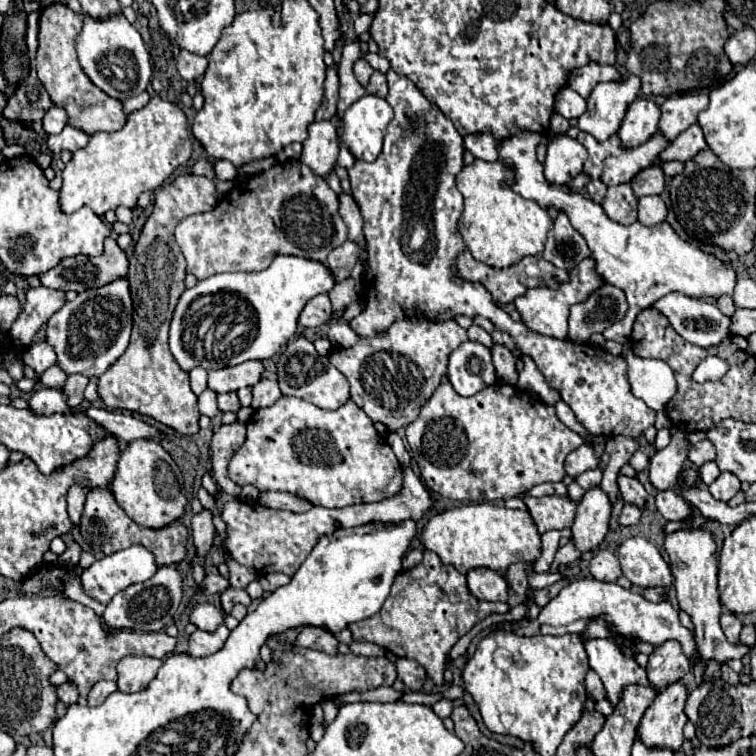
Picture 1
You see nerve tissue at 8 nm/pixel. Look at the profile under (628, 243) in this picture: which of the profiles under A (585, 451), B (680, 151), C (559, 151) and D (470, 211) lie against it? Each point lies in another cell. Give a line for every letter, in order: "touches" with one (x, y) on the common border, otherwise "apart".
A: apart
B: apart
C: touches (549, 181)
D: touches (524, 197)

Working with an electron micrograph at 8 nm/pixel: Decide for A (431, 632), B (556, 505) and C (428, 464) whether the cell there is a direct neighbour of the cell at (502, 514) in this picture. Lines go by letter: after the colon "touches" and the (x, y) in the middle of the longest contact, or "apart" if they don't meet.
A: touches (443, 562)
B: touches (533, 522)
C: touches (482, 501)

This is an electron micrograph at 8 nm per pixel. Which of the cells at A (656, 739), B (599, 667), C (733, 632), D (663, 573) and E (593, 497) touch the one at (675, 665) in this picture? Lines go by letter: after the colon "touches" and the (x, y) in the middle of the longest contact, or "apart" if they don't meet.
A: touches (669, 684)
B: touches (647, 676)
C: apart
D: apart
E: apart

